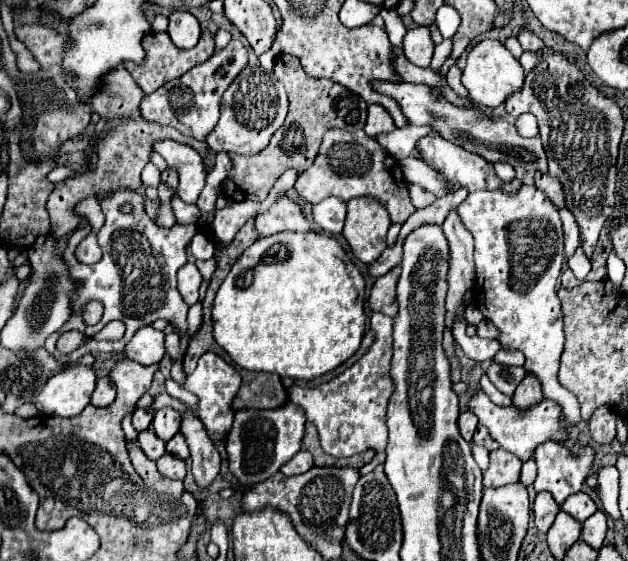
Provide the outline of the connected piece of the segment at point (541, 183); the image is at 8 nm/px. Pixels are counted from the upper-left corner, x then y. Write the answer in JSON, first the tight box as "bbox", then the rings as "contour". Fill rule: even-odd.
{"bbox":[535,173,565,209],"contour":[[[535,173],[535,187],[543,191],[557,209],[565,207],[565,195],[563,195],[561,185],[555,181],[555,177],[545,175],[545,173]]]}

